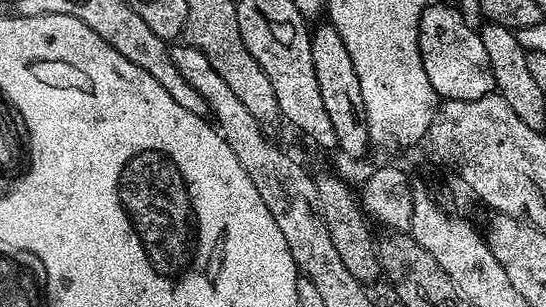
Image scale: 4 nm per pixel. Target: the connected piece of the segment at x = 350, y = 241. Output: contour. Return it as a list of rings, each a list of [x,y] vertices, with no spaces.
[[[330,172],[317,173],[314,176],[318,191],[318,211],[322,214],[322,221],[328,226],[328,238],[332,238],[332,246],[336,246],[336,254],[348,266],[352,278],[367,286],[373,285],[374,279],[380,276],[378,261],[378,245],[376,236],[370,233],[368,218],[360,203],[359,197],[341,180]]]

